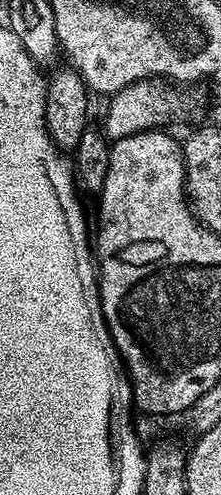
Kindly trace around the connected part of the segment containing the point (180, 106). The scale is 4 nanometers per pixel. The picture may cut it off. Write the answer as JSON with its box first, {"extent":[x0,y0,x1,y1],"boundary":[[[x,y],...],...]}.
{"extent":[104,77,202,142],"boundary":[[[149,77],[147,81],[137,81],[124,87],[119,93],[109,98],[110,106],[106,109],[106,127],[104,133],[111,142],[124,139],[128,135],[148,133],[161,130],[169,121],[182,121],[190,117],[202,101],[190,87],[175,87],[171,82],[157,77]]]}

